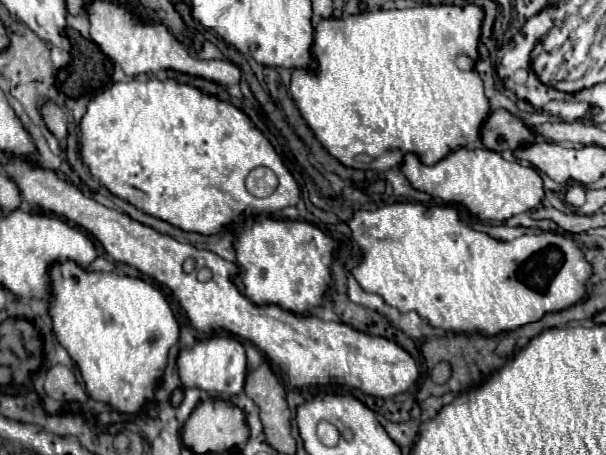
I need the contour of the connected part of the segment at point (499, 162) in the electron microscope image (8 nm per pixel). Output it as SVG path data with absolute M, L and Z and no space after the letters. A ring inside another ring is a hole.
M458 149L436 165L424 165L414 153L408 153L404 155L402 173L418 191L440 197L446 203L462 205L478 219L506 221L536 209L544 201L544 183L534 167L506 161L500 153L490 149Z

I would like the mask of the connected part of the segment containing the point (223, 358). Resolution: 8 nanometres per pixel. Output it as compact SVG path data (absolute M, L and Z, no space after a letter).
M228 335L212 337L196 343L192 349L182 349L178 355L178 373L186 387L198 387L204 391L214 391L218 395L238 395L244 391L246 383L246 351L244 345Z

